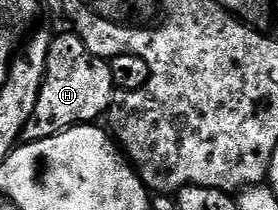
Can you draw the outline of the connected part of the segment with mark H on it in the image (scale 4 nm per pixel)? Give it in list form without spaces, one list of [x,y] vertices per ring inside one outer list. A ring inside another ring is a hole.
[[[67,32],[61,37],[56,35],[52,38],[38,107],[34,107],[34,115],[30,115],[30,121],[24,128],[25,142],[50,139],[75,125],[99,122],[99,117],[103,118],[113,104],[114,90],[108,61],[91,54],[86,43],[75,32]]]

